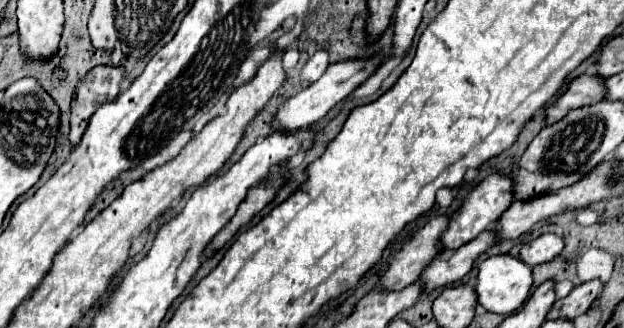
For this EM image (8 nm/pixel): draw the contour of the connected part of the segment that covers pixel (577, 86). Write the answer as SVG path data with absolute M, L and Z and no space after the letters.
M582 74L582 76L578 76L578 78L574 78L570 82L568 90L546 112L546 122L552 124L552 122L564 118L574 108L582 108L582 106L596 104L596 102L604 100L606 94L608 94L606 78L602 78L598 74L592 74L592 76Z

